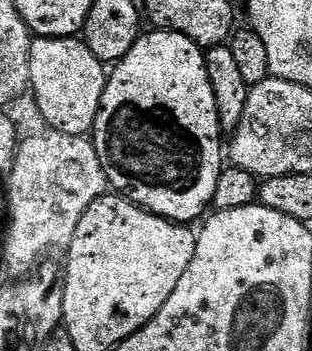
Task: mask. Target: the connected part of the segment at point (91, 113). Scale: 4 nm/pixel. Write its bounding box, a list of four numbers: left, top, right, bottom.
[29,36,106,136]

